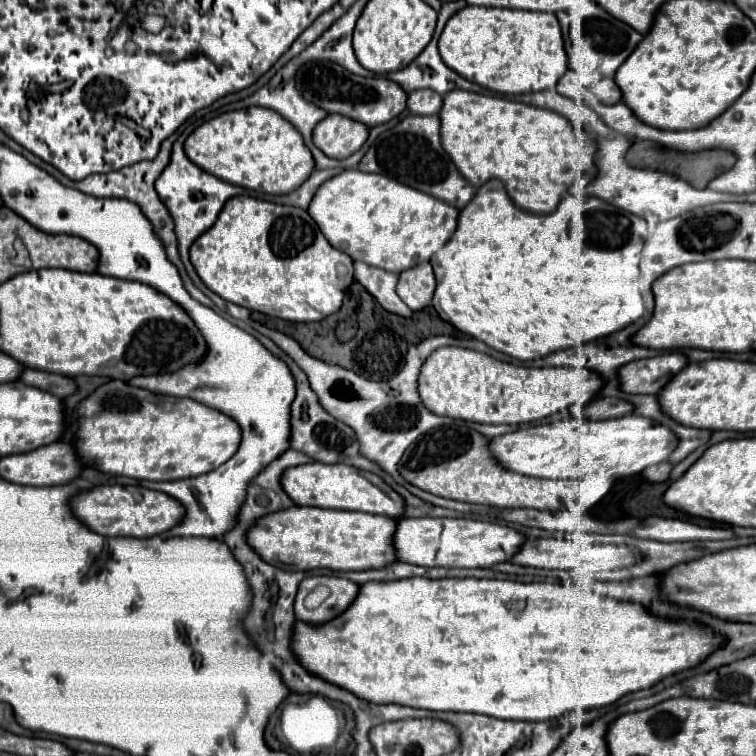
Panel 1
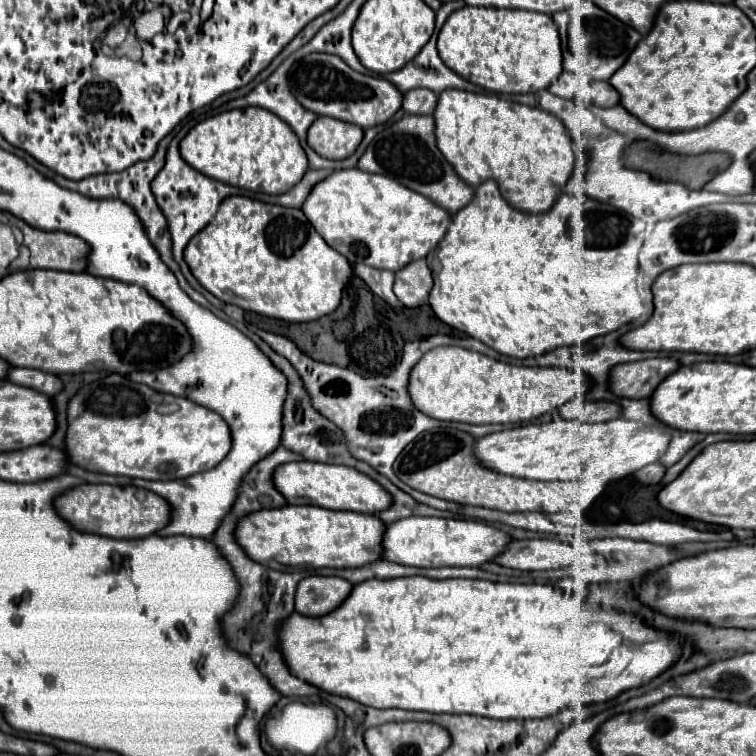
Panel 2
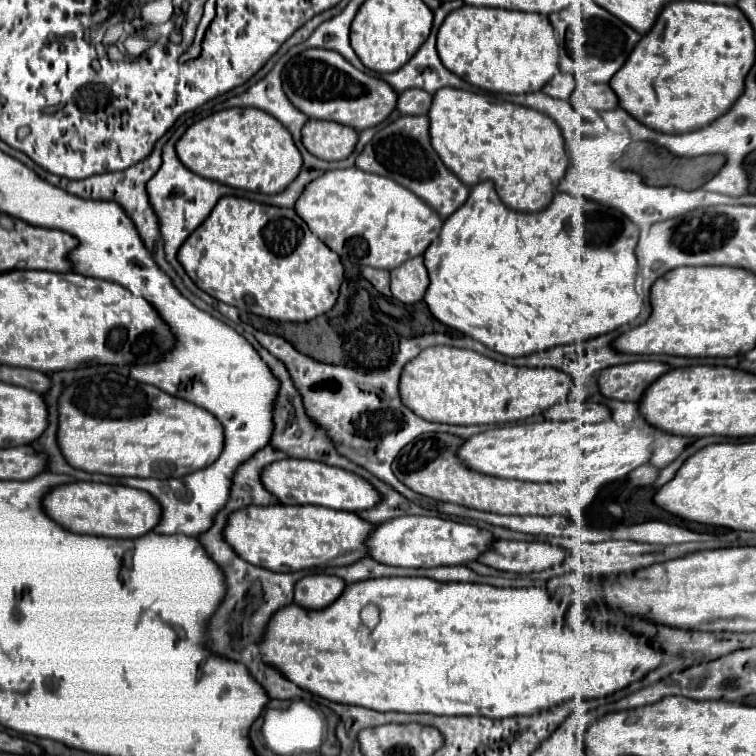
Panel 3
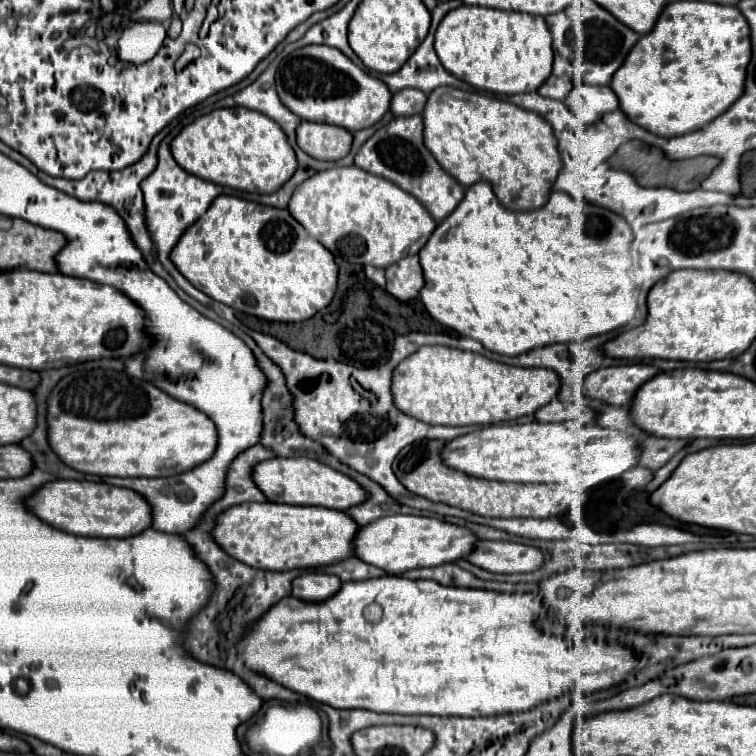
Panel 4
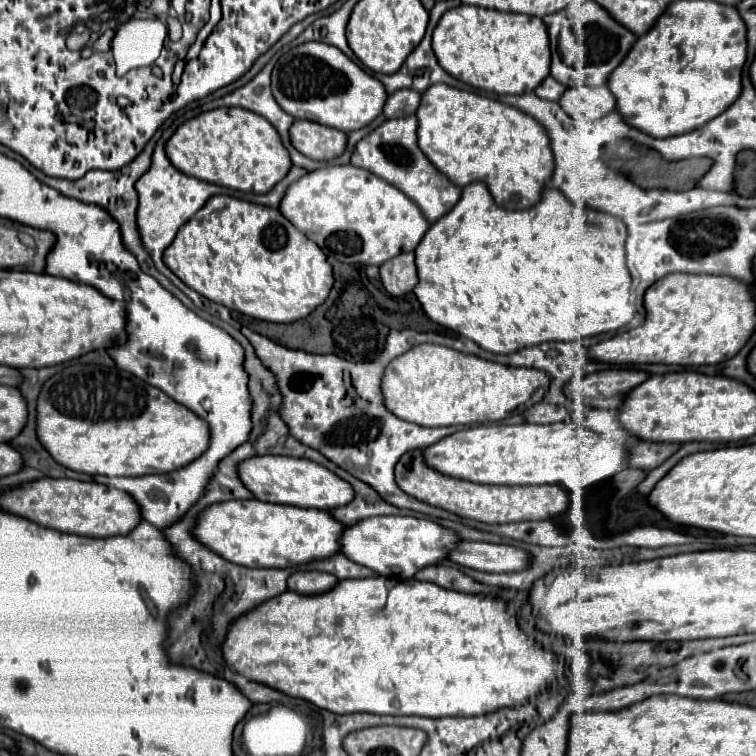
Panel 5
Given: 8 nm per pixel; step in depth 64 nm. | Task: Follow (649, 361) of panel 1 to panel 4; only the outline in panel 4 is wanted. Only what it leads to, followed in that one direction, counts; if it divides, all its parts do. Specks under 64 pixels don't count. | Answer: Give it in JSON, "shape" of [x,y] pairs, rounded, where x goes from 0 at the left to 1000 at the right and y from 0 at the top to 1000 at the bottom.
{"shape":[[[852,481],[794,487],[775,497],[770,521],[810,537],[831,537],[839,519],[868,495],[870,489],[865,484]]]}

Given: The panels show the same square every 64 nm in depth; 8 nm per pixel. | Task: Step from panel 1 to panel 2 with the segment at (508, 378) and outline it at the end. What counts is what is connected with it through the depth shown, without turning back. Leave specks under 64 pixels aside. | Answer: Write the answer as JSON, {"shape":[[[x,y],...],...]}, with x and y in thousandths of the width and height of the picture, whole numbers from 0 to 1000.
{"shape":[[[579,458],[563,466],[545,487],[540,503],[545,534],[558,548],[590,558],[680,561],[735,542],[751,529],[778,519],[778,500],[751,487],[696,487],[651,476],[608,458]]]}

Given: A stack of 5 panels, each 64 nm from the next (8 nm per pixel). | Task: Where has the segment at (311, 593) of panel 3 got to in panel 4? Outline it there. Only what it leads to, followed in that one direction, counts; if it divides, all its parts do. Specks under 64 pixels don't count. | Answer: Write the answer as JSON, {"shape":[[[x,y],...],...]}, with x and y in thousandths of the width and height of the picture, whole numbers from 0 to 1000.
{"shape":[[[405,757],[386,767],[386,788],[405,796],[426,796],[450,780],[450,765],[429,757]]]}

